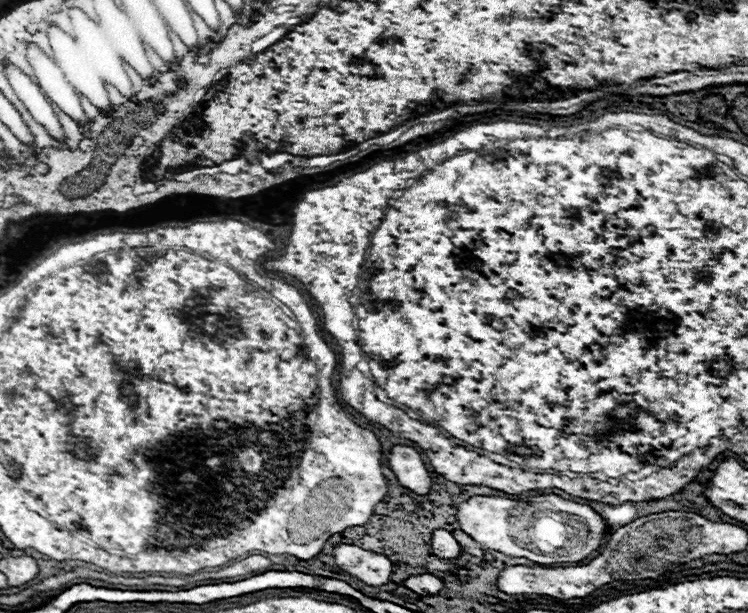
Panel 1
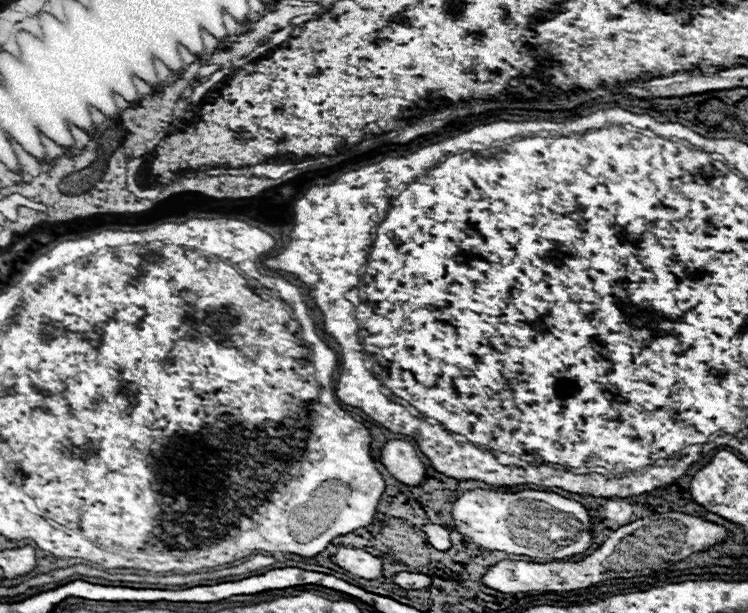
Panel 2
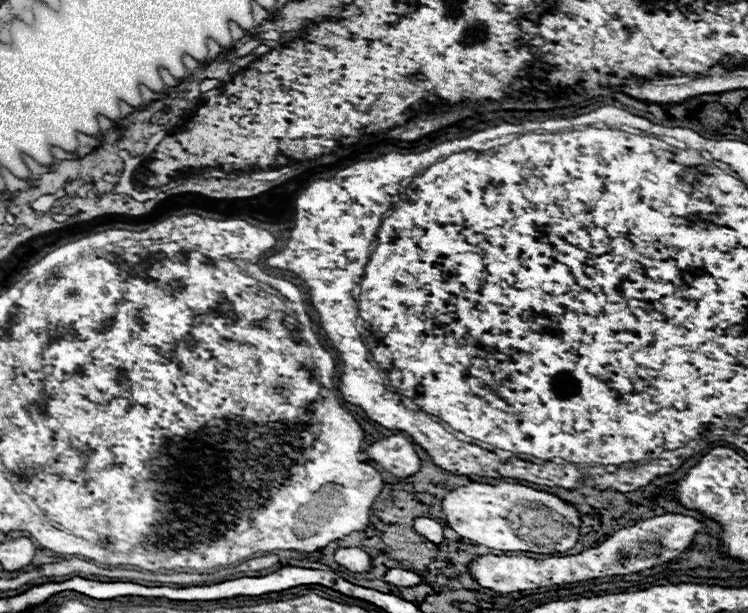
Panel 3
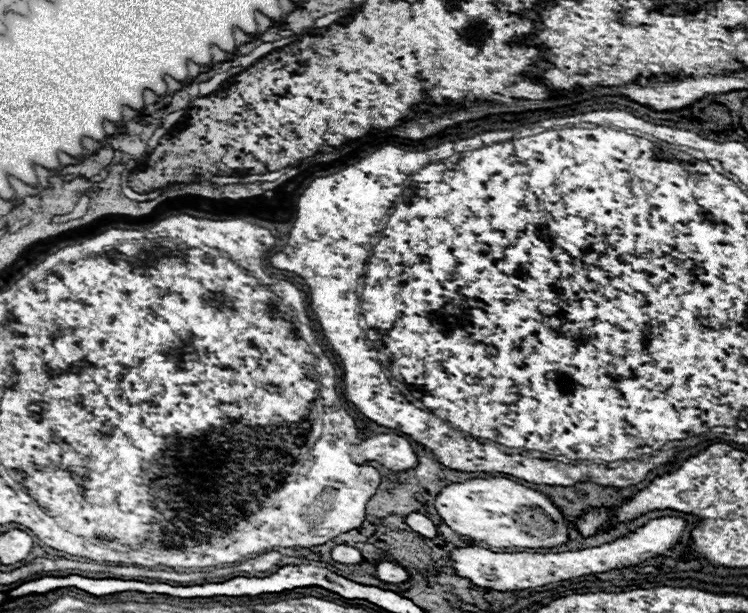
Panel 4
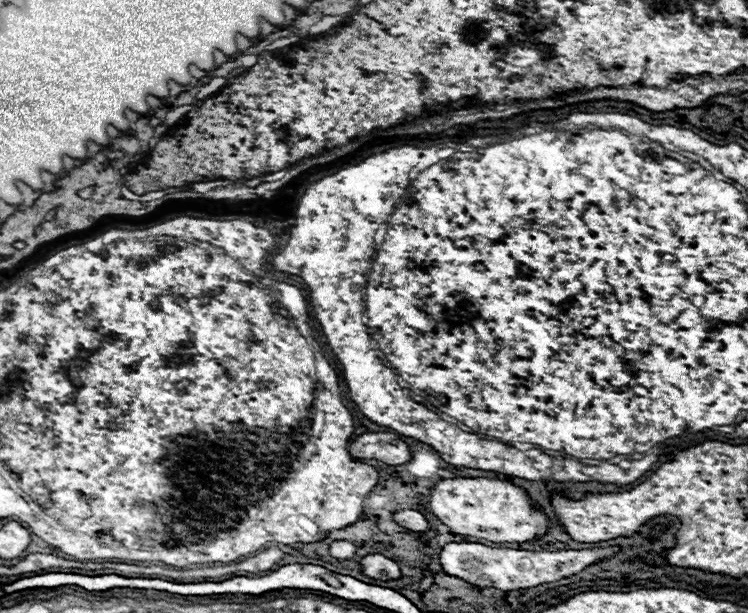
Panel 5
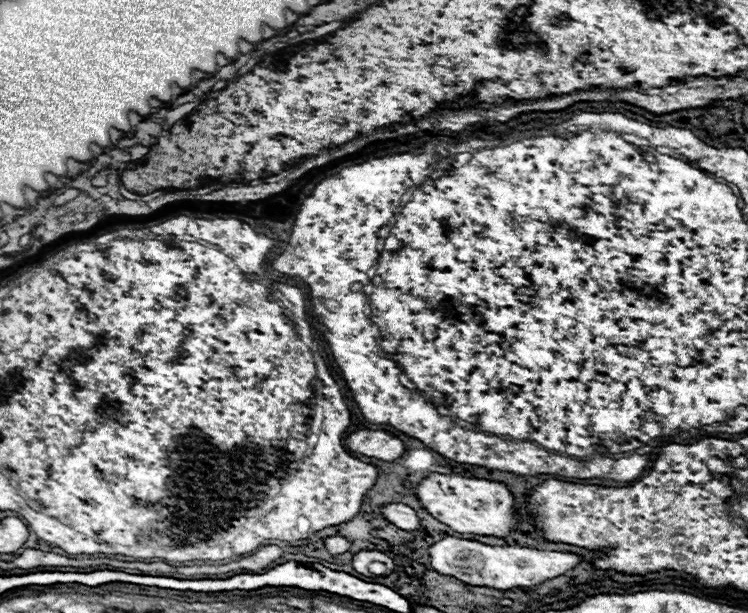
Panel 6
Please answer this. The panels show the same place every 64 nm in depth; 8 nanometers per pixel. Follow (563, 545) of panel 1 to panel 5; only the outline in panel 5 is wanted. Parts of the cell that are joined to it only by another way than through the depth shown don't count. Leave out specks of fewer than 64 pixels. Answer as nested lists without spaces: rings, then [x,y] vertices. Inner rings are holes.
[[[442,478],[430,490],[430,510],[452,532],[486,538],[490,542],[530,542],[552,524],[542,510],[534,510],[526,492],[492,478]]]

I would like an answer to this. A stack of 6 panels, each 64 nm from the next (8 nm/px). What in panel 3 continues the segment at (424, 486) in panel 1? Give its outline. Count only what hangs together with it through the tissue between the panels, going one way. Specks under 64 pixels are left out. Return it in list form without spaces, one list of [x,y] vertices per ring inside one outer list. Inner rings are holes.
[[[394,434],[388,438],[382,438],[378,442],[372,442],[368,448],[364,448],[358,454],[360,460],[374,460],[384,470],[392,472],[398,478],[412,476],[420,470],[420,458],[412,446],[412,442],[402,436]]]

